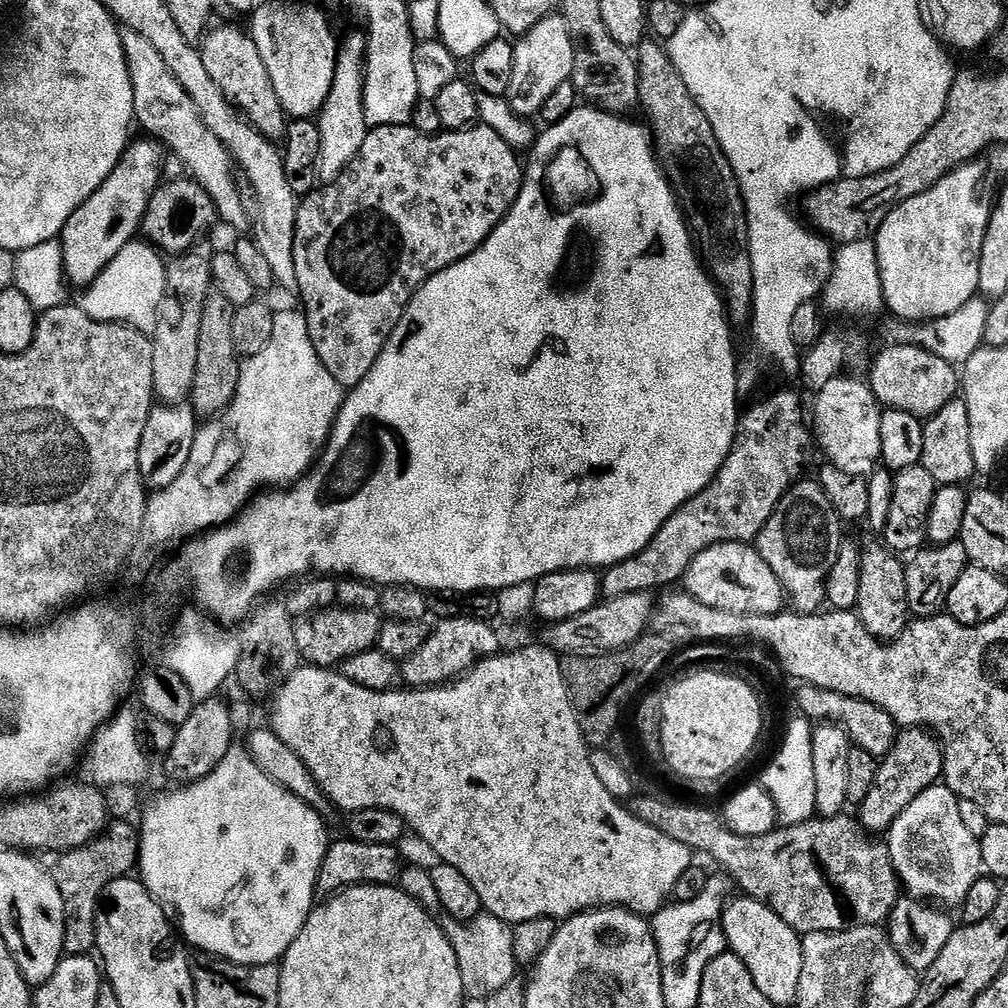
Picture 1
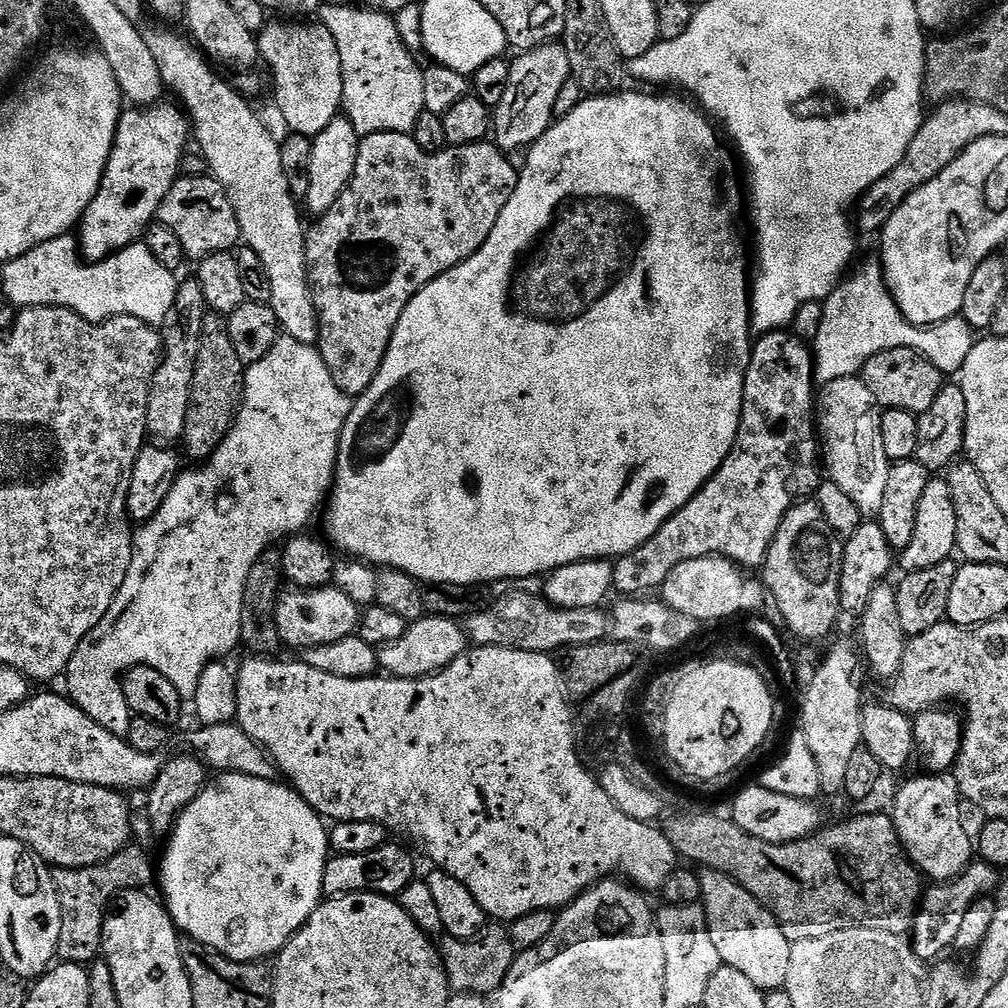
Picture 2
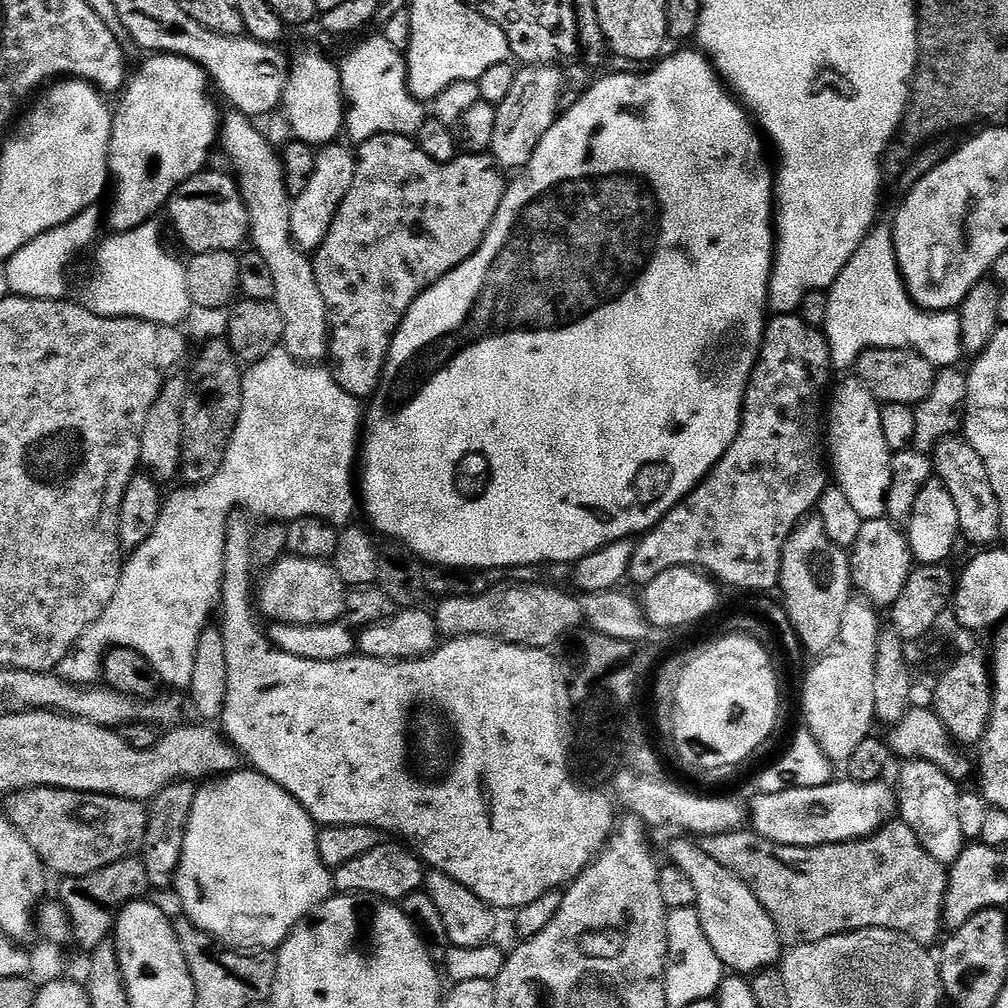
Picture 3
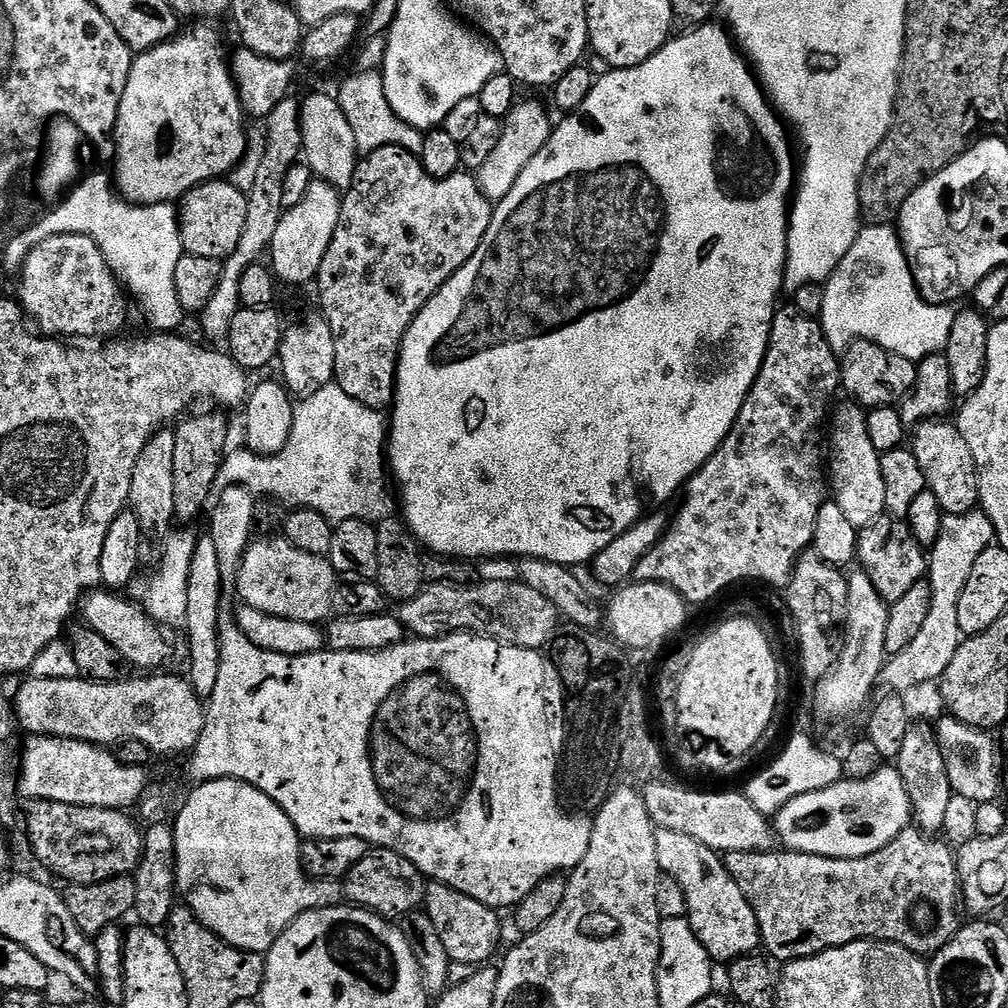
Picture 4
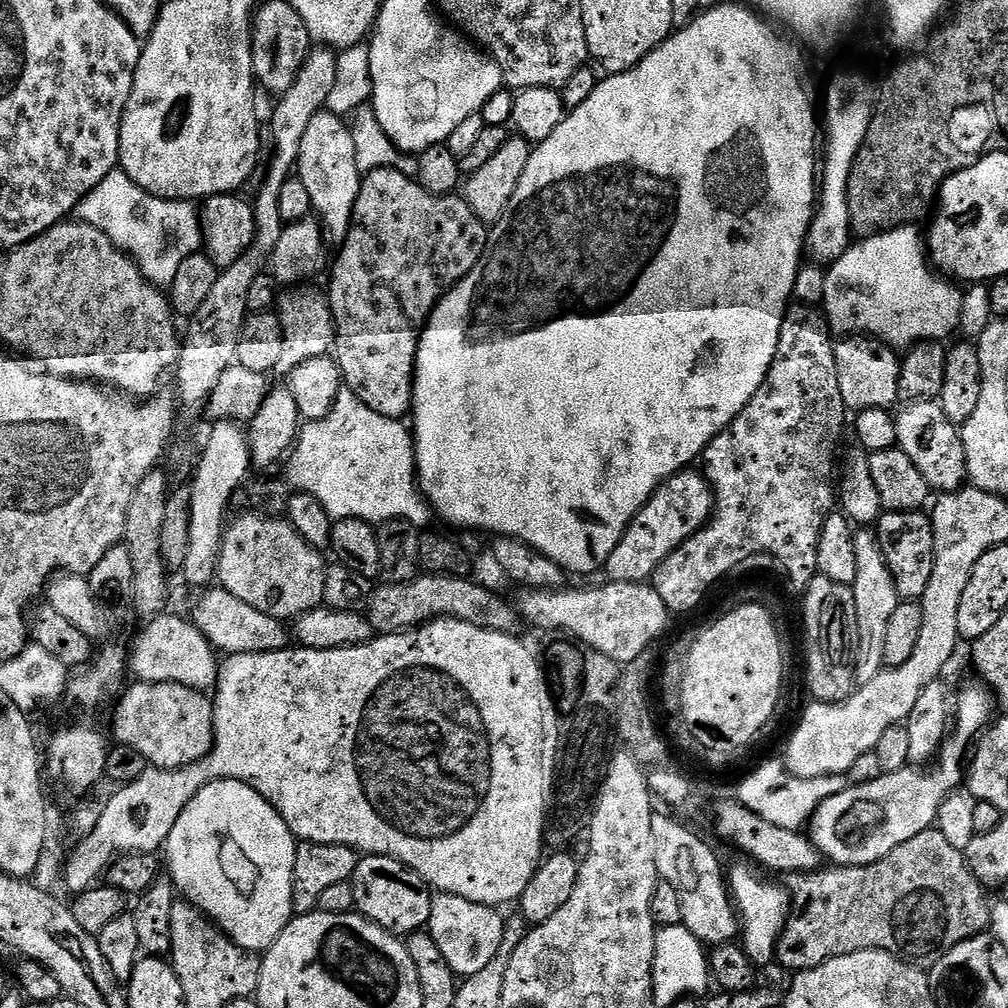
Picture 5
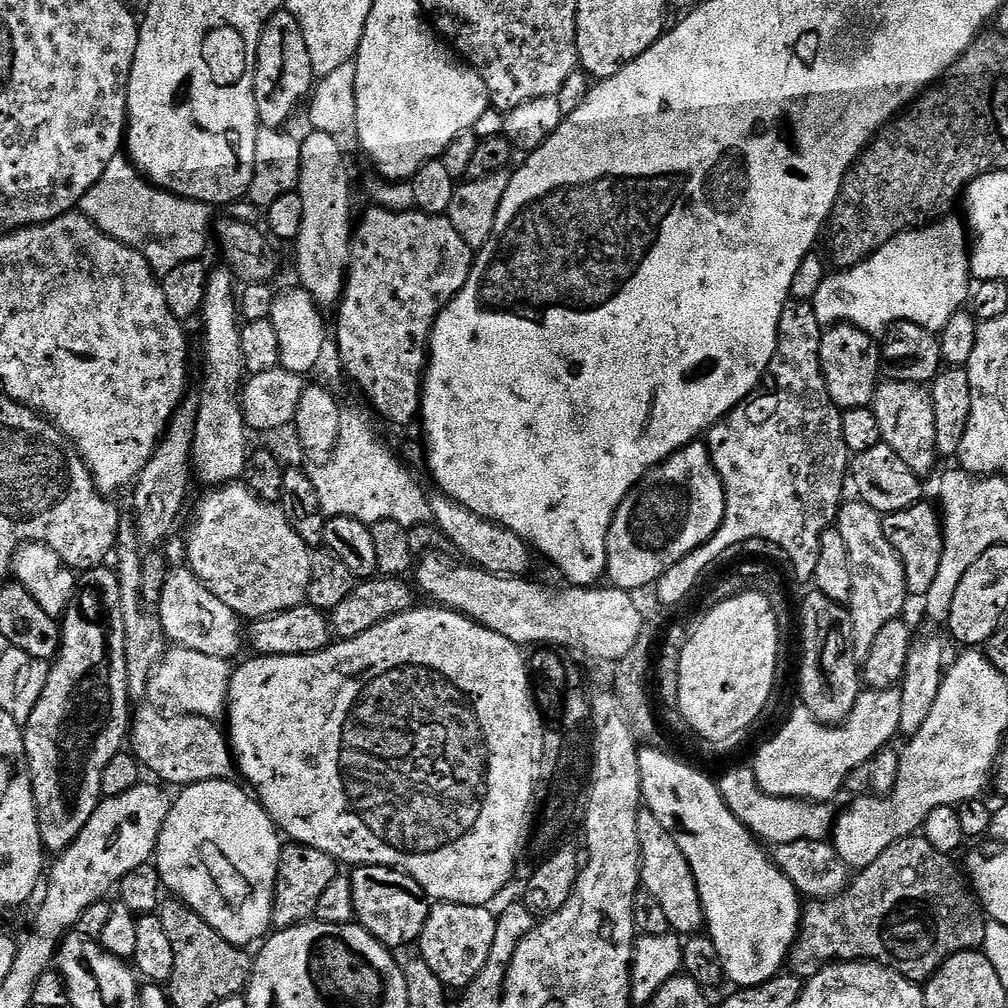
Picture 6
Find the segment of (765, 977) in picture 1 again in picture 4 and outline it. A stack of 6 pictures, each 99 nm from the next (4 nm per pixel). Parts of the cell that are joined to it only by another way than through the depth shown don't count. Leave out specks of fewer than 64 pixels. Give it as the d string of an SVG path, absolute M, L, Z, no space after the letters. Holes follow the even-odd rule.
M665 828L656 829L656 845L661 873L674 878L678 886L686 890L686 919L713 961L731 962L740 956L753 955L762 944L760 924L750 902L746 902L742 890L738 890L734 878L725 868L723 859L702 846L702 842Z

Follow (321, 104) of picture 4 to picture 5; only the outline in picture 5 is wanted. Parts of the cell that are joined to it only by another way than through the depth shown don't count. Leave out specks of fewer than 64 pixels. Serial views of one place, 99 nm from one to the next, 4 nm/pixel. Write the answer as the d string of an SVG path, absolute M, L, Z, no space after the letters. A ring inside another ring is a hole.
M325 110L310 118L310 126L306 126L306 134L302 137L298 175L310 194L312 210L318 217L325 241L333 246L343 244L354 214L362 173L355 162L351 130L339 115Z

